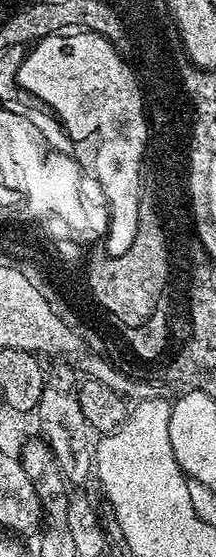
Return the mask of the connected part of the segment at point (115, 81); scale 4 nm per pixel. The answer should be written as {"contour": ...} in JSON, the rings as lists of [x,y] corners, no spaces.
{"contour":[[[67,31],[62,35],[46,37],[40,41],[34,42],[33,48],[26,54],[24,62],[21,63],[19,71],[20,87],[25,91],[31,92],[38,99],[43,100],[50,107],[52,114],[61,122],[62,128],[68,137],[91,137],[95,132],[99,132],[99,170],[97,176],[101,187],[105,187],[105,201],[107,203],[107,211],[111,214],[111,222],[107,225],[107,235],[105,238],[106,256],[116,257],[117,255],[125,255],[125,251],[129,251],[129,247],[133,247],[133,239],[138,231],[138,211],[139,211],[139,193],[141,186],[141,166],[144,164],[145,150],[148,148],[149,142],[149,118],[145,112],[144,94],[141,92],[140,82],[135,82],[135,77],[131,74],[129,66],[123,62],[123,57],[119,54],[120,50],[112,45],[110,41],[106,41],[101,35],[96,33],[88,33],[86,31]]]}

